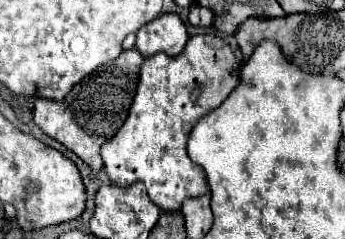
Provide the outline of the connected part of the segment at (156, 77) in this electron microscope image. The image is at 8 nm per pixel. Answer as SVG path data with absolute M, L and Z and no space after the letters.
M194 36L178 56L158 52L146 58L130 114L114 138L102 146L110 180L118 186L144 182L150 200L162 210L180 210L186 198L206 194L204 170L190 160L186 142L196 122L236 88L238 68L230 46L218 36Z

